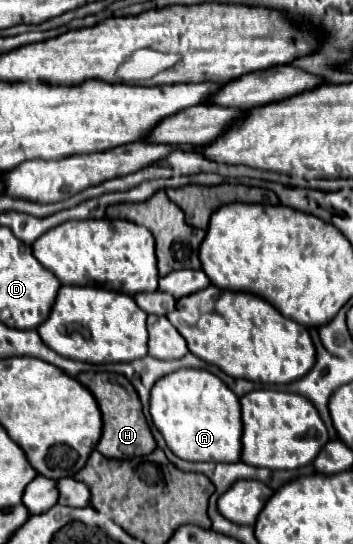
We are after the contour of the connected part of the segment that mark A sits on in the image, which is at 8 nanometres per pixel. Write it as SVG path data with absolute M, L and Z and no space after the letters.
M182 368L160 378L150 392L150 416L168 448L188 462L238 462L242 420L236 394L212 372Z

